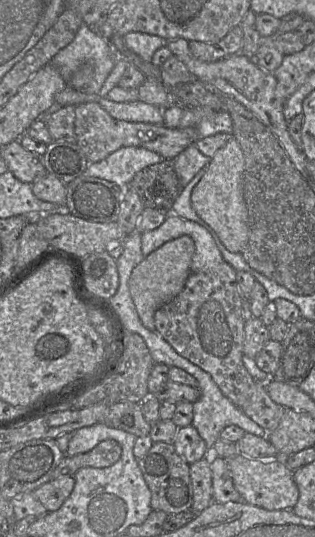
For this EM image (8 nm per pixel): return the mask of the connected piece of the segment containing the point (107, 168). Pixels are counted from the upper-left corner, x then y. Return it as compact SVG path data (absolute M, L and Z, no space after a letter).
M122 147L101 161L89 163L82 175L101 178L126 188L136 173L163 159L158 153L142 147Z

